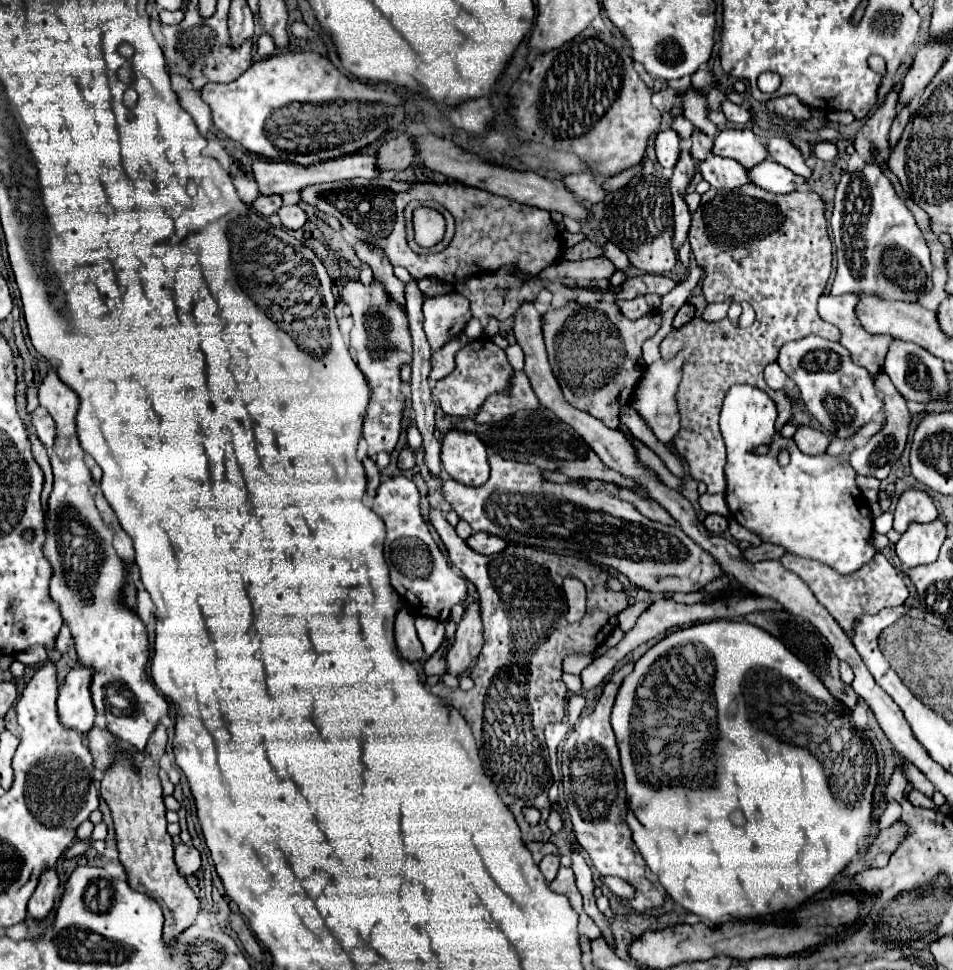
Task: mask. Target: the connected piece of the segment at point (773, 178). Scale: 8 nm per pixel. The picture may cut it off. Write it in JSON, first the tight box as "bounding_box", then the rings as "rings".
{"bounding_box":[750,158,806,194],"rings":[[[770,158],[764,160],[762,164],[754,166],[750,170],[750,178],[754,180],[754,184],[758,184],[774,194],[790,194],[790,192],[806,186],[806,178],[796,176],[794,172],[790,172],[788,168],[780,166],[778,162],[774,162]]]}

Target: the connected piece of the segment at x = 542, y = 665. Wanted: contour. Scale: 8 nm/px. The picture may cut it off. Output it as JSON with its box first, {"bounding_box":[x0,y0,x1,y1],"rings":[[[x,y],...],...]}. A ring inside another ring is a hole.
{"bounding_box":[430,510,628,842],"rings":[[[440,510],[430,512],[430,522],[440,534],[450,562],[476,586],[484,622],[484,648],[472,668],[474,688],[468,692],[456,692],[438,682],[432,692],[466,716],[486,772],[496,784],[504,804],[516,816],[522,840],[546,842],[552,836],[546,826],[552,810],[548,800],[552,774],[548,768],[544,726],[560,722],[566,714],[564,698],[568,696],[568,688],[562,682],[562,660],[568,654],[590,654],[604,644],[616,628],[618,612],[628,606],[628,594],[612,592],[606,586],[610,574],[602,566],[582,558],[536,550],[522,544],[508,544],[500,554],[482,556],[468,548],[468,544],[444,520]],[[566,576],[582,580],[588,592],[586,614],[576,624],[566,620],[568,606],[562,590],[562,580]],[[528,806],[538,808],[542,814],[536,826],[528,824],[522,814],[522,808]]]}

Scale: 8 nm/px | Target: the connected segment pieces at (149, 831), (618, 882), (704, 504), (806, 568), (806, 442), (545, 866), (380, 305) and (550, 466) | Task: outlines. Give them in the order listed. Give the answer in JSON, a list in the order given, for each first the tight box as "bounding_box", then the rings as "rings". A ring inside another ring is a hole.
[{"bounding_box":[100,724,200,932],"rings":[[[158,724],[144,752],[136,752],[132,746],[114,746],[114,762],[104,772],[100,794],[112,810],[120,862],[126,868],[130,886],[156,900],[162,910],[172,916],[172,924],[166,930],[174,930],[180,926],[182,932],[184,928],[194,924],[200,902],[176,868],[172,838],[166,832],[166,806],[158,780],[158,762],[166,750],[166,740],[166,728],[164,724]]]},{"bounding_box":[600,876,634,896],"rings":[[[600,876],[600,882],[606,884],[606,888],[610,892],[614,892],[616,896],[634,896],[634,888],[628,886],[622,878],[616,878],[616,876]]]},{"bounding_box":[698,493,730,517],"rings":[[[705,493],[700,495],[698,502],[707,514],[720,514],[724,517],[730,516],[730,511],[728,509],[724,494],[711,495]]]},{"bounding_box":[780,552,908,636],"rings":[[[878,552],[874,560],[866,566],[862,566],[858,572],[852,572],[850,576],[842,576],[834,572],[834,568],[826,568],[824,564],[818,564],[816,560],[806,560],[794,554],[784,554],[780,558],[782,566],[798,574],[814,592],[818,602],[832,614],[832,618],[840,624],[840,628],[852,636],[854,622],[864,614],[878,614],[886,606],[898,606],[904,604],[908,598],[908,588],[904,580],[898,576],[894,566],[884,558],[884,554]]]},{"bounding_box":[794,426,832,454],"rings":[[[798,426],[796,434],[794,434],[794,442],[806,454],[824,454],[830,440],[832,438],[828,434],[824,434],[822,430],[816,430],[812,426]]]},{"bounding_box":[540,856,560,882],"rings":[[[546,856],[542,862],[540,862],[540,870],[546,878],[546,882],[552,882],[558,874],[558,866],[560,866],[560,858],[558,856]]]},{"bounding_box":[342,280,412,454],"rings":[[[374,280],[370,286],[360,282],[348,282],[342,288],[342,296],[352,310],[354,328],[350,332],[350,344],[356,348],[358,356],[356,362],[370,382],[370,404],[368,414],[364,420],[364,438],[368,442],[370,454],[378,452],[392,452],[402,424],[402,410],[404,410],[404,396],[400,392],[400,366],[410,364],[412,360],[412,340],[410,330],[406,324],[406,312],[398,312],[398,304],[382,292],[382,284]]]},{"bounding_box":[480,408,636,488],"rings":[[[546,408],[518,410],[516,414],[506,416],[496,424],[494,422],[480,424],[480,440],[486,444],[488,450],[496,452],[506,460],[536,464],[540,470],[560,470],[570,478],[618,480],[618,484],[630,484],[632,488],[636,488],[632,480],[626,480],[618,476],[618,472],[610,470],[598,458],[598,454],[584,442],[584,438],[576,434],[574,428],[570,428],[568,424],[562,424],[562,420],[558,420],[558,416],[554,416],[552,412],[546,412]]]}]

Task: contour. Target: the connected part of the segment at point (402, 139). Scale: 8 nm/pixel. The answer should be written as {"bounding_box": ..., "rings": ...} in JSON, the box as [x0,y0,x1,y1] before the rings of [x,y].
{"bounding_box":[376,134,414,172],"rings":[[[400,134],[398,138],[384,142],[376,154],[376,168],[382,172],[386,170],[400,172],[408,168],[412,162],[414,162],[414,144],[410,144],[410,134]]]}

